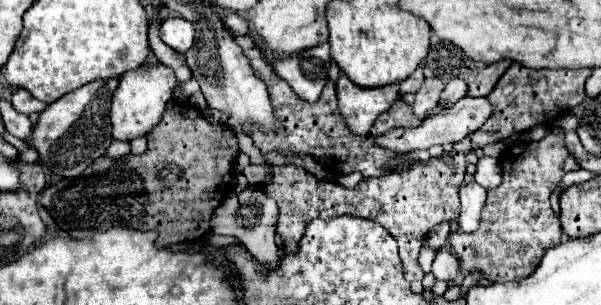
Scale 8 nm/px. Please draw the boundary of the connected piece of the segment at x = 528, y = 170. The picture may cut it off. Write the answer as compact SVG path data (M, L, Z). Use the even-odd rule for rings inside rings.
M548 132L538 142L518 144L504 152L502 164L502 184L488 190L488 200L482 210L480 228L472 234L460 230L452 232L450 242L460 258L462 274L480 270L492 282L510 282L526 278L538 266L540 258L550 246L562 240L560 220L550 208L550 194L568 170L578 170L574 154L566 148L564 134Z

